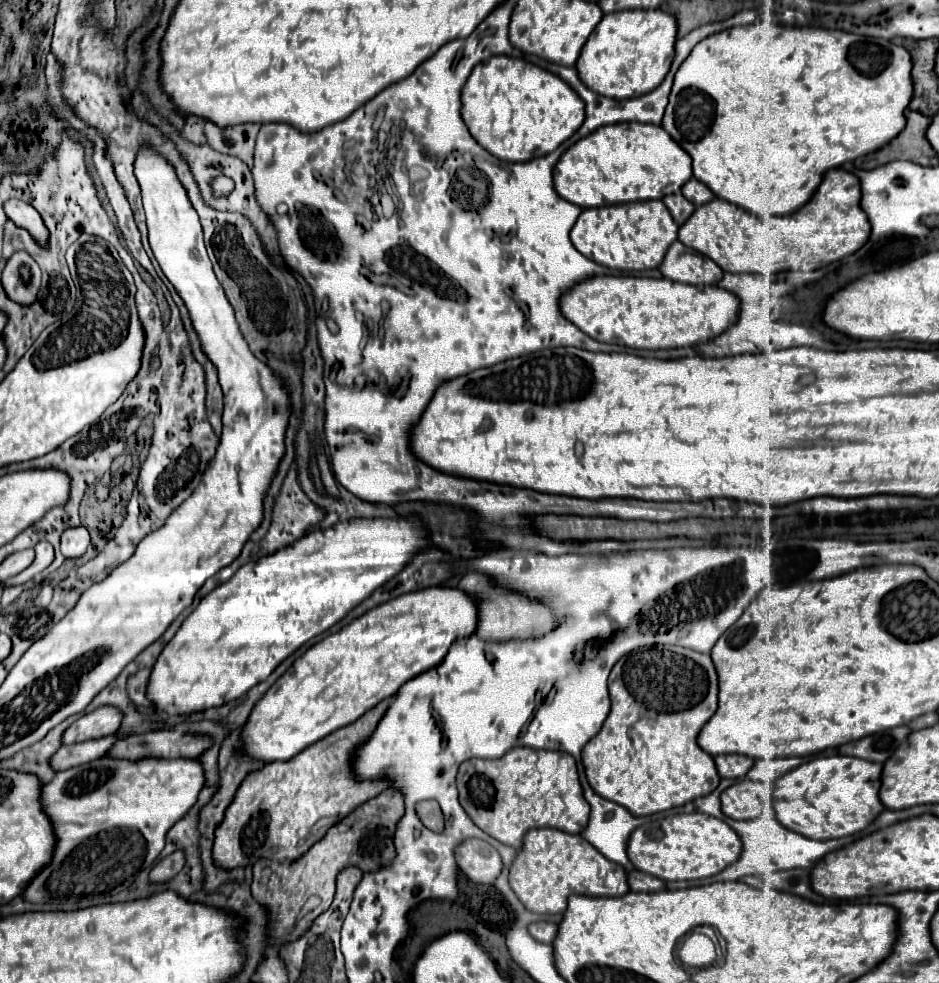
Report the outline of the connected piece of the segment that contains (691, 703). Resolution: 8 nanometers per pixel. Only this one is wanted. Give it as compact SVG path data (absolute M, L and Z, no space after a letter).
M675 644L639 648L635 658L621 658L613 666L609 696L611 712L599 734L583 748L581 758L587 780L599 796L623 804L635 816L651 816L707 796L719 786L713 758L697 744L701 728L717 712L717 672L709 654Z

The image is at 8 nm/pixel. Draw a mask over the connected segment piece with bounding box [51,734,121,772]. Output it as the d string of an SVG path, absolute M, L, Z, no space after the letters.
M111 734L105 738L97 738L97 740L85 740L85 742L61 746L53 754L51 766L53 766L53 770L59 772L65 768L73 768L77 764L85 764L89 760L95 760L97 756L105 756L119 738L121 738L121 734Z

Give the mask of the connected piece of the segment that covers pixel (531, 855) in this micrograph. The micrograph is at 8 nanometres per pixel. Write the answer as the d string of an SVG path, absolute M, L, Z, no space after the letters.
M551 828L525 834L523 848L509 870L509 884L525 908L535 914L563 914L567 898L579 892L589 892L591 896L623 896L629 892L623 866L607 860L583 836Z

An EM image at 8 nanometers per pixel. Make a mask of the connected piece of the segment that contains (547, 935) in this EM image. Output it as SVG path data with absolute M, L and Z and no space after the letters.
M533 922L533 924L529 924L529 934L543 944L551 944L557 936L557 930L559 930L559 926L553 924L553 922Z

